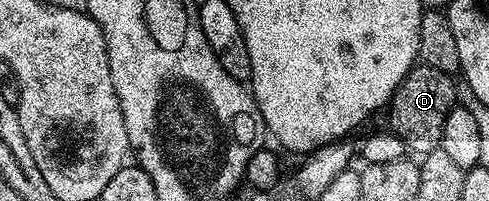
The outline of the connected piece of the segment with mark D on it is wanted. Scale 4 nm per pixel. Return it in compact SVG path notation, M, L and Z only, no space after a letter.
M418 63L400 83L390 99L389 132L405 141L407 150L414 155L425 155L436 151L442 144L444 119L456 108L460 101L459 86L454 86L455 78L449 73L441 73L432 67Z

